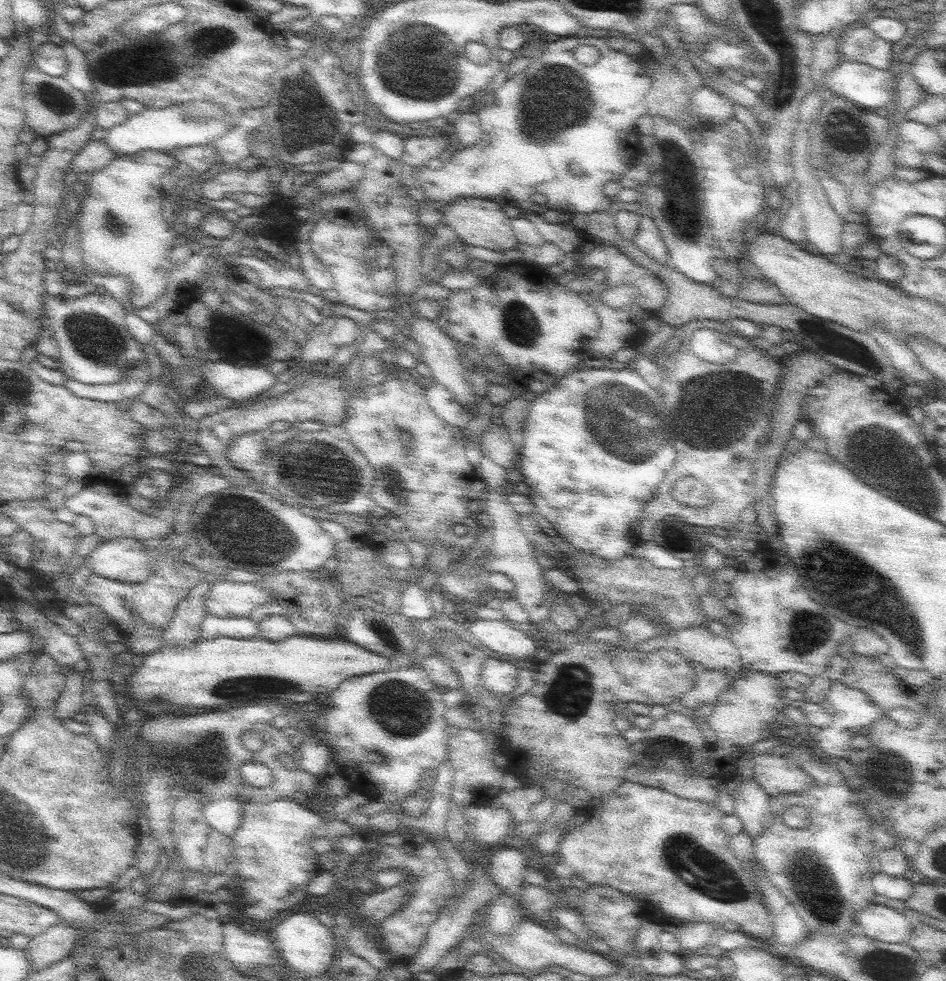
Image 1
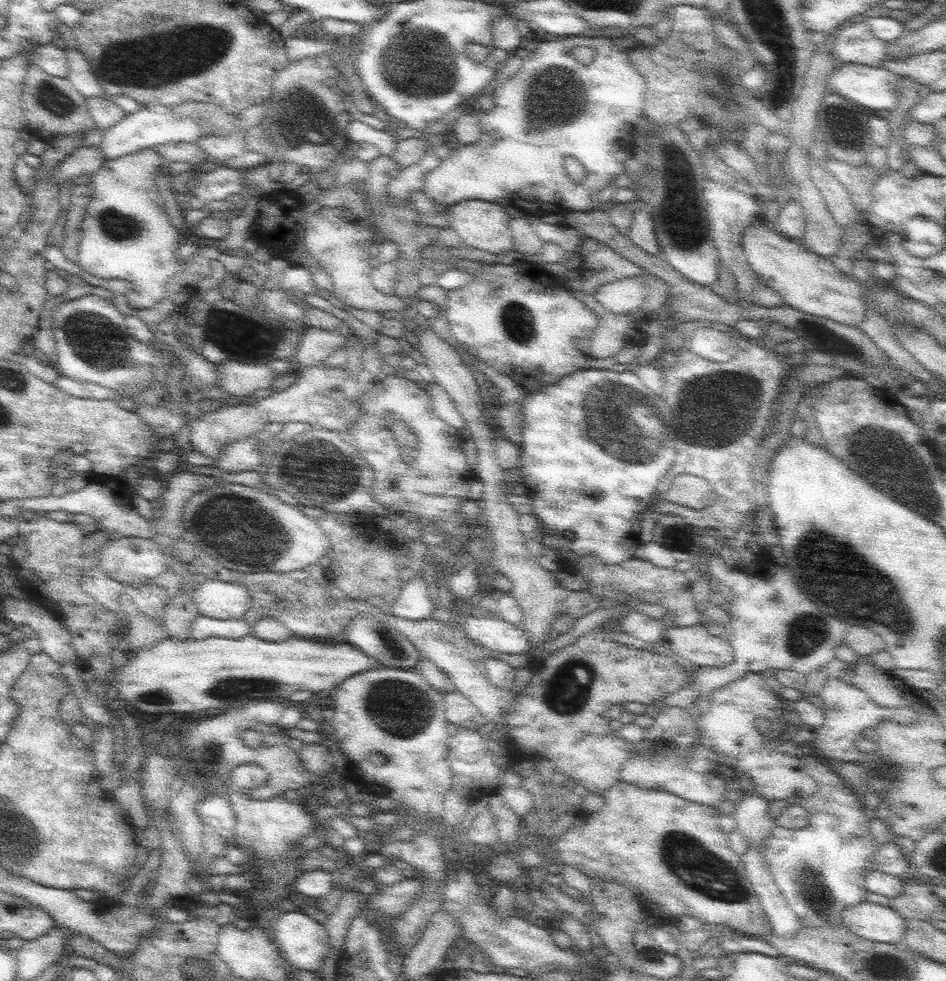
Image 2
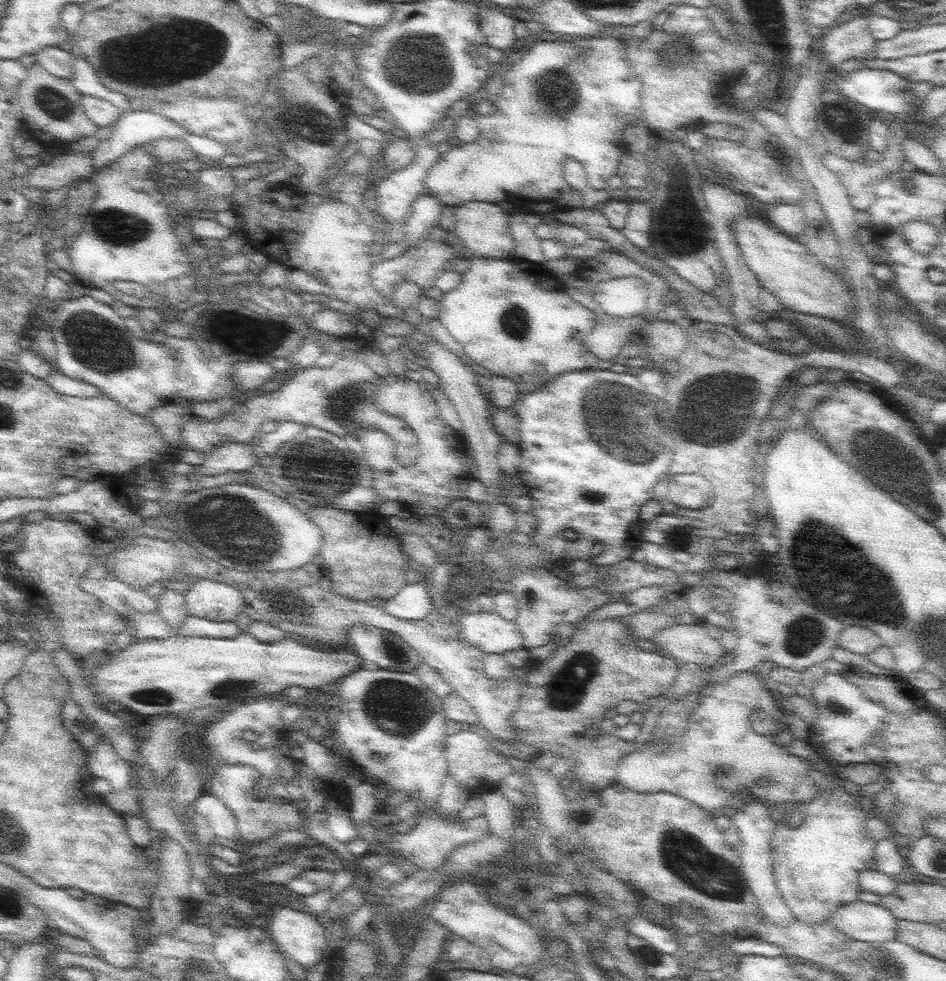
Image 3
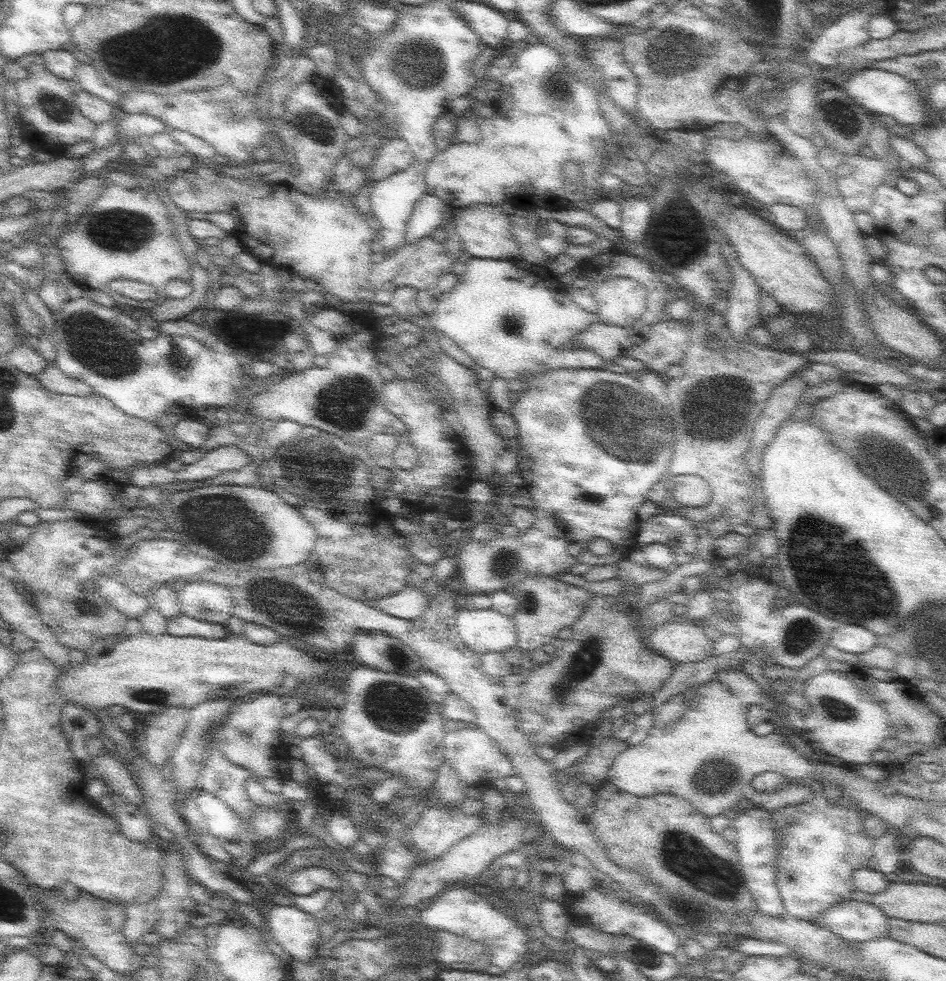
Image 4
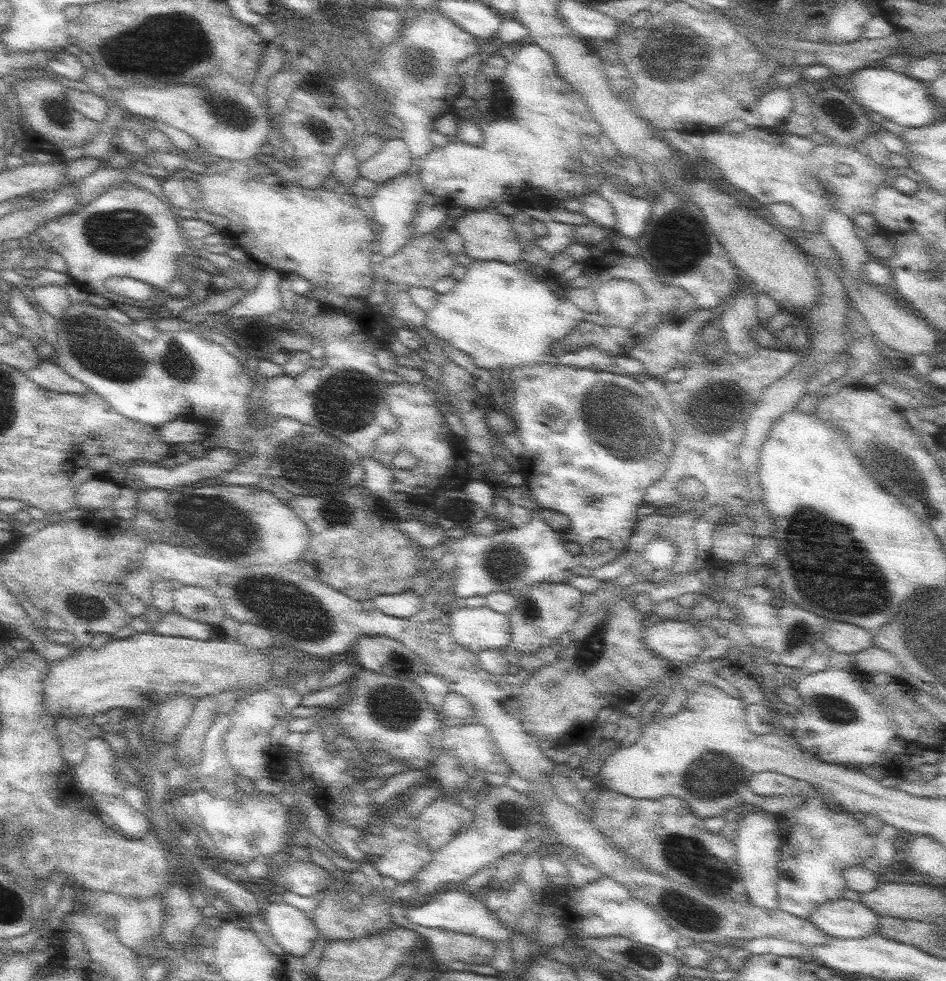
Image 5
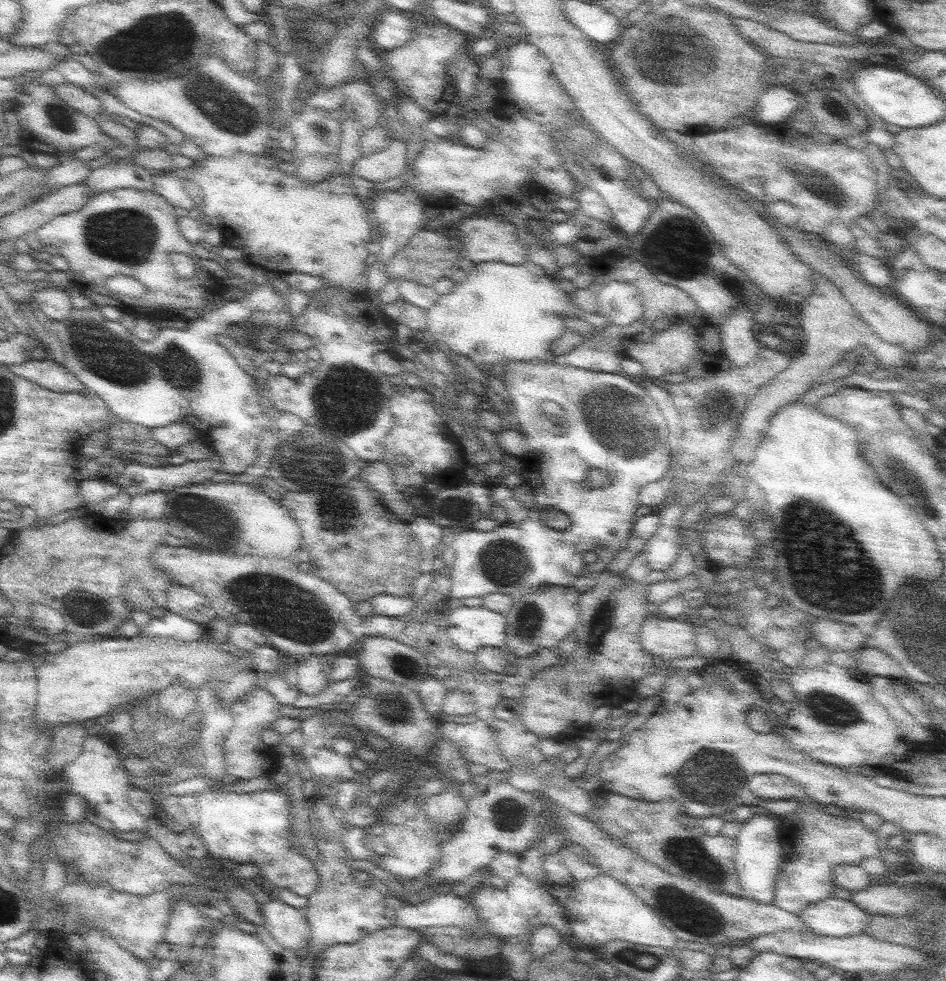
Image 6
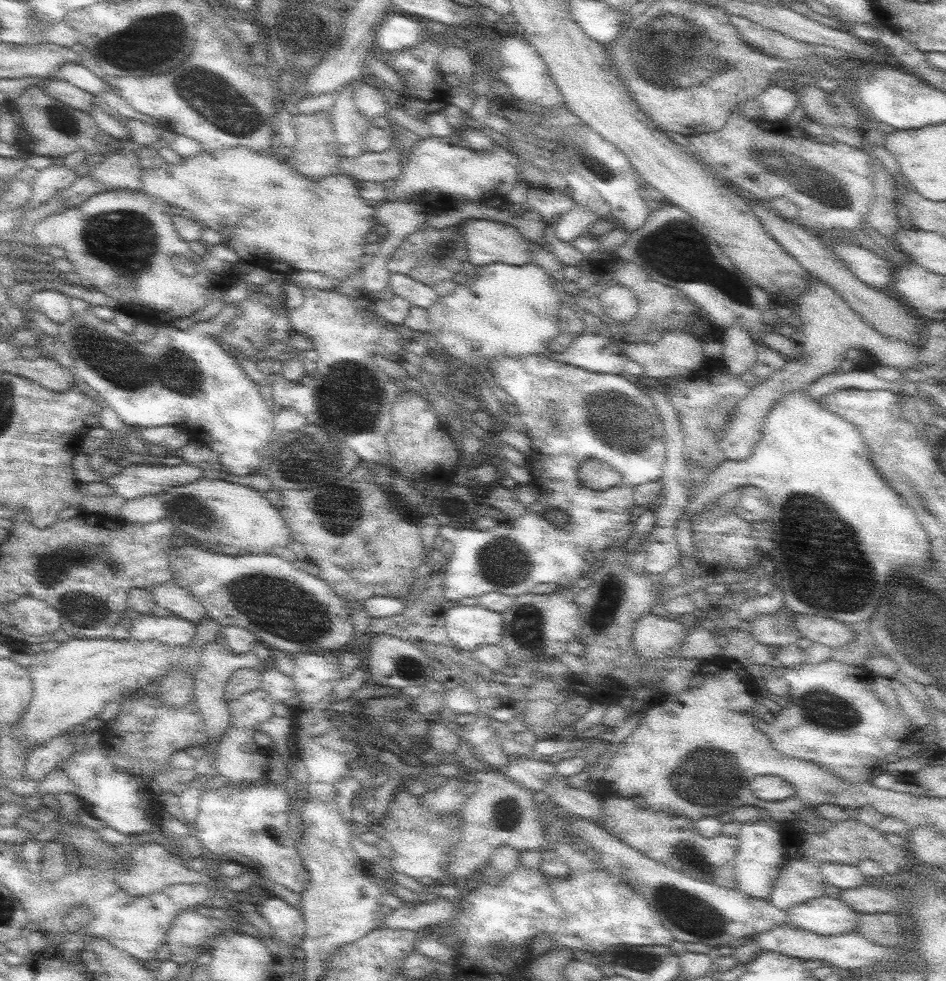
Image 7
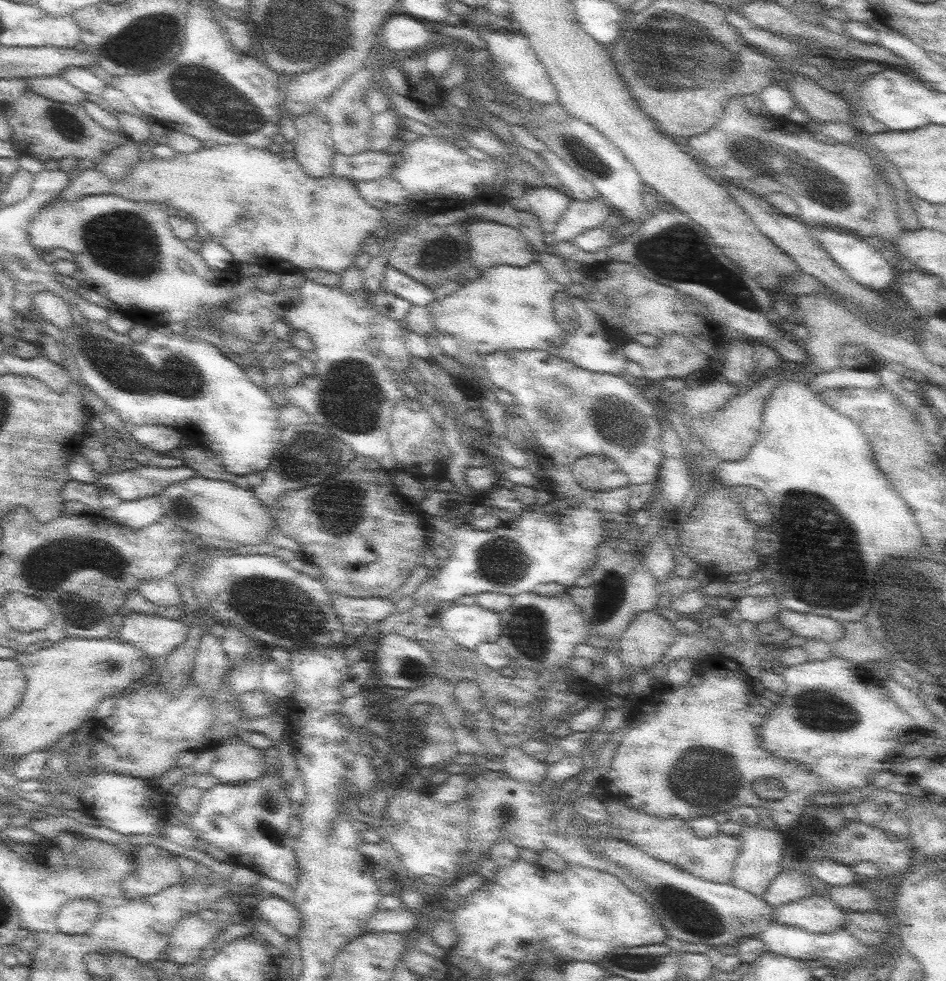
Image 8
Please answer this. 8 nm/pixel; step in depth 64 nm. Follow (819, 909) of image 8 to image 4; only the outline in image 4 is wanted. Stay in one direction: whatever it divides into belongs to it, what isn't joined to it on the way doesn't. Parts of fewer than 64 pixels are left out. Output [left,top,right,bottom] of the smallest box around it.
[815,900,887,942]

